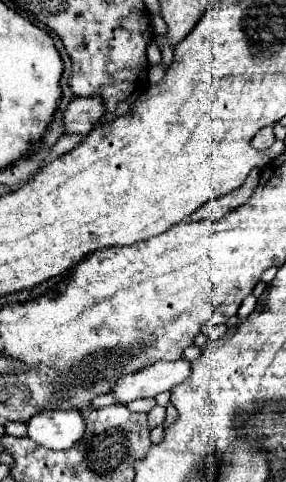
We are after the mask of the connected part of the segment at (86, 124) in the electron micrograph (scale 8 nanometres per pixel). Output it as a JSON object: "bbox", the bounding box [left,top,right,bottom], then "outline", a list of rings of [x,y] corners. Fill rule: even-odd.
{"bbox":[62,97,102,135],"outline":[[[78,97],[64,111],[62,117],[64,135],[72,133],[88,135],[100,117],[102,117],[102,103],[98,97]]]}

